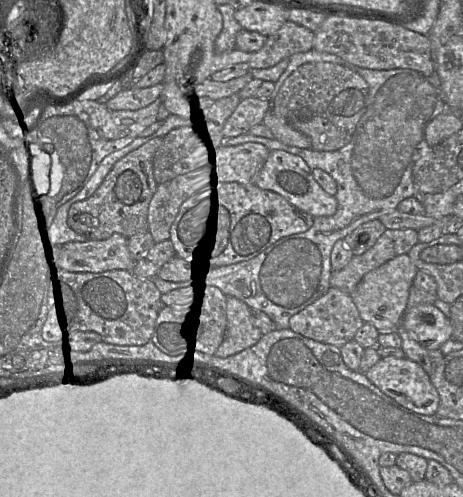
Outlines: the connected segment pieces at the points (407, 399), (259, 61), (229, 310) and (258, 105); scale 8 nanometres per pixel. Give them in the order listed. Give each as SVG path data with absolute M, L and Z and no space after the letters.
M393 356L381 358L365 372L367 378L384 394L393 398L404 407L423 415L434 415L440 404L440 397L423 367L408 358Z
M287 20L274 34L267 37L265 45L252 53L248 62L251 69L269 68L284 58L313 49L315 32Z
M226 297L227 329L216 355L228 357L252 347L263 334L254 323L254 311L243 301Z
M256 96L242 99L226 124L226 143L227 138L245 134L252 127L262 123L269 109L269 99L260 99Z

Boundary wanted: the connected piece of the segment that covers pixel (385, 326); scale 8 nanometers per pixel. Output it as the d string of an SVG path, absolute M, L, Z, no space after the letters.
M403 254L368 272L351 293L363 321L373 324L380 332L397 331L417 271L410 257Z

